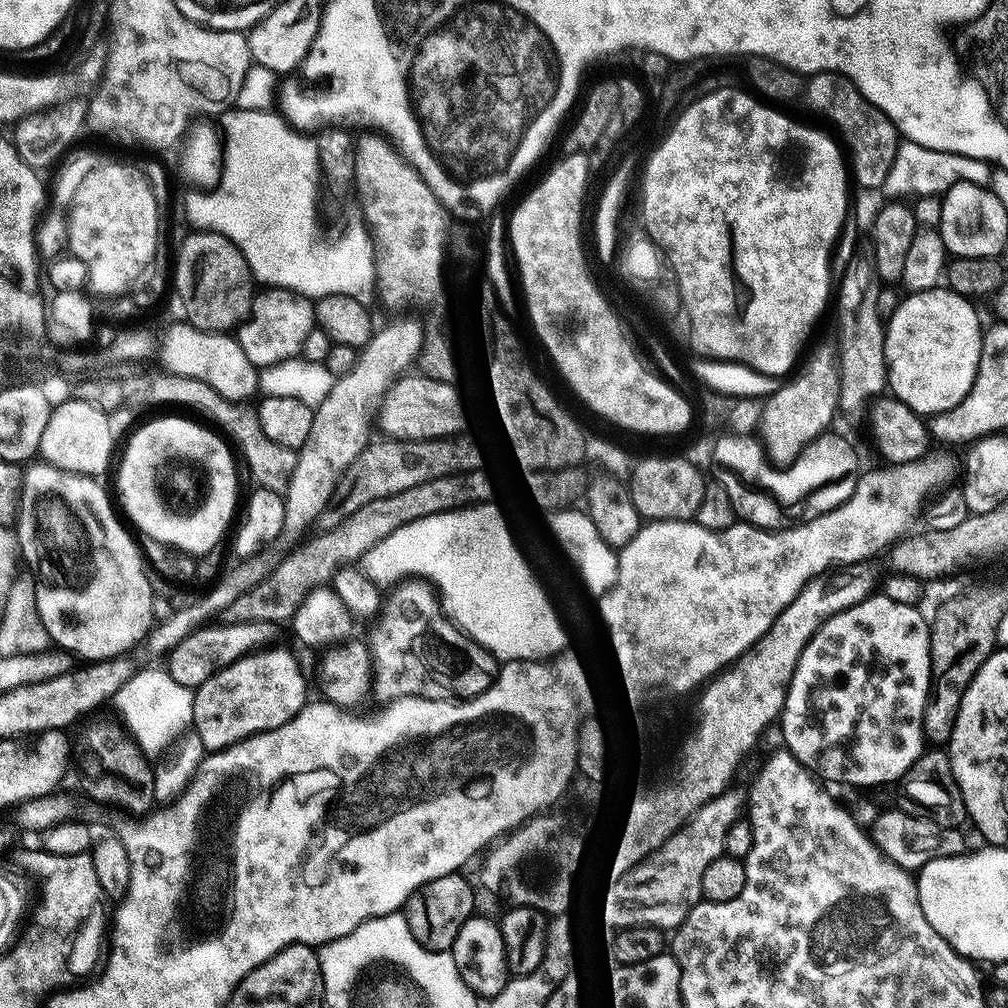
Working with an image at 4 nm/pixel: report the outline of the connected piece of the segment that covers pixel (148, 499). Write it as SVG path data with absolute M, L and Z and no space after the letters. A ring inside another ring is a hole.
M160 416L157 420L142 425L129 438L128 445L124 448L124 457L120 460L120 469L116 472L115 495L118 497L122 512L124 507L123 515L130 524L132 519L131 527L140 536L149 536L172 548L191 552L197 558L202 558L202 555L210 551L223 538L224 531L226 536L238 512L236 464L232 461L233 449L219 431L208 428L203 428L202 425L195 424L184 416Z

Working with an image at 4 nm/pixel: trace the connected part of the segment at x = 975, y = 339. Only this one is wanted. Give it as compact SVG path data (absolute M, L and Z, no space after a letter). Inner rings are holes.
M937 286L925 292L905 295L887 317L884 329L884 353L888 367L888 388L895 399L902 401L919 416L931 418L950 410L966 398L976 377L984 332L980 328L977 305L947 286Z

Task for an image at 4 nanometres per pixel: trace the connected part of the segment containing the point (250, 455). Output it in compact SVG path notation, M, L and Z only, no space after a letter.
M159 374L152 380L152 384L144 384L140 388L140 400L144 404L181 404L184 408L197 408L204 416L213 420L211 423L217 429L223 430L230 437L231 443L244 455L244 464L252 475L252 480L257 489L273 494L280 494L285 491L294 474L296 465L297 449L280 447L270 442L262 434L260 423L256 418L255 411L251 407L228 401L218 394L206 382L198 382L194 378L185 376L169 376Z

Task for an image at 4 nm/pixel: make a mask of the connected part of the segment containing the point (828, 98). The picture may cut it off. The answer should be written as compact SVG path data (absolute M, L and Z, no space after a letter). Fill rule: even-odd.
M817 72L807 81L806 98L816 112L836 123L836 128L848 139L850 172L864 188L880 190L894 165L894 158L902 137L891 118L874 106L854 86L854 82L839 72ZM852 151L852 156L851 152Z

